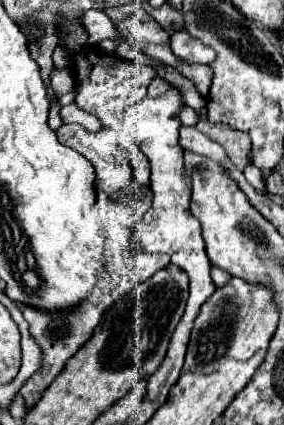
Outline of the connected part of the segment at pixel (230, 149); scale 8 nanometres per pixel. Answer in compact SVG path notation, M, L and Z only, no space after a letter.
M201 114L195 126L197 126L199 132L203 132L203 134L207 134L211 140L219 142L219 144L225 148L229 160L231 160L239 170L243 170L243 168L247 166L249 150L251 150L251 140L247 138L247 134L229 128L227 124L209 122L207 114Z

